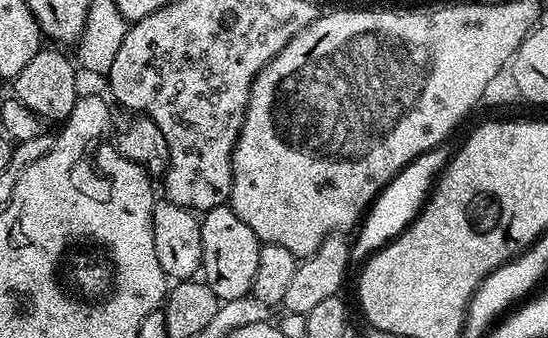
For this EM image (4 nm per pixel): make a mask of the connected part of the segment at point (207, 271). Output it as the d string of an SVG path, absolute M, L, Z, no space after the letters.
M228 204L205 211L200 221L201 277L215 292L219 303L247 297L254 289L256 264L260 261L263 243L258 241L256 232L252 232L252 228L248 228L248 224L244 224L244 220L240 220L240 216L236 216L236 212Z

